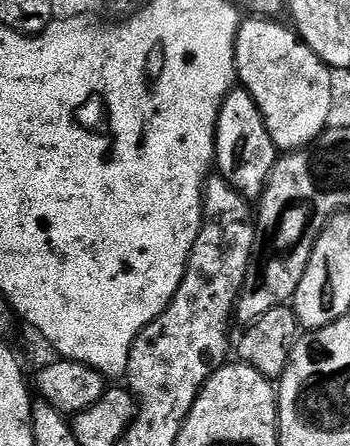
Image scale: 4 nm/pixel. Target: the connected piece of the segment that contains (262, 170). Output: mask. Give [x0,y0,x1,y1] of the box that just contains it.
[214,89,280,201]

